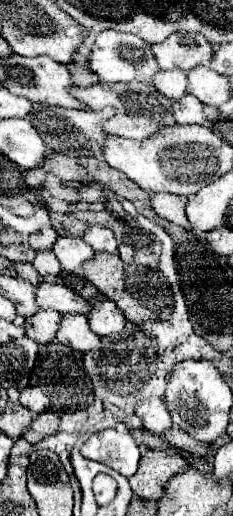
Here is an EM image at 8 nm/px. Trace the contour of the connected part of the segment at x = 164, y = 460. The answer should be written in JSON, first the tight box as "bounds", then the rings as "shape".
{"bounds":[129,448,187,500],"shape":[[[149,448],[139,462],[139,470],[129,478],[133,492],[143,500],[159,500],[171,476],[183,472],[187,462],[177,452]]]}

